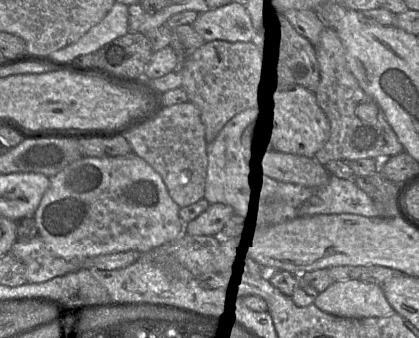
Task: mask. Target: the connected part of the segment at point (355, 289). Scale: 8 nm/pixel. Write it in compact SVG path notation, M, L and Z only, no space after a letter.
M361 280L334 282L314 304L325 313L343 318L384 318L395 313L381 286Z

